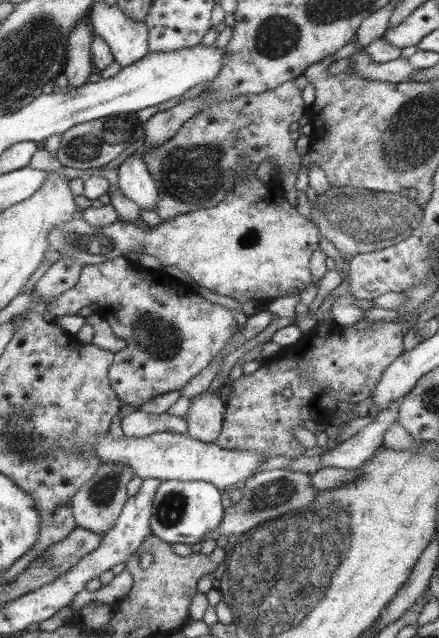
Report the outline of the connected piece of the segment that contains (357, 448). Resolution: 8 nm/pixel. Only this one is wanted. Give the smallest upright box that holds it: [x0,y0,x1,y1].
[320,399,402,470]

